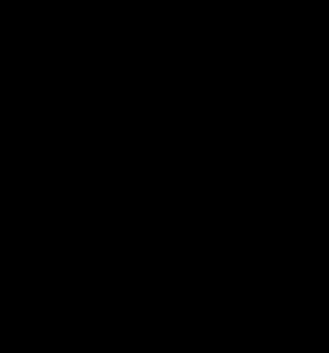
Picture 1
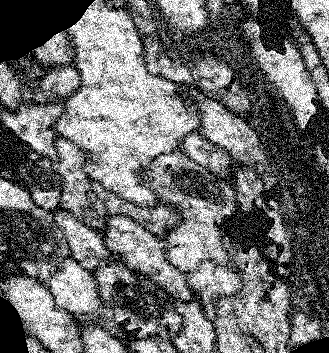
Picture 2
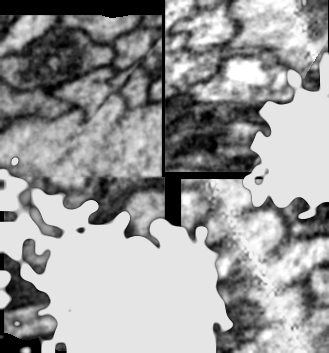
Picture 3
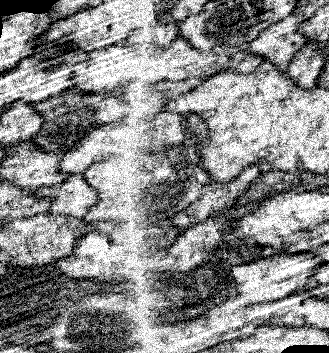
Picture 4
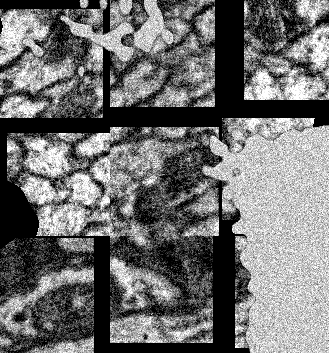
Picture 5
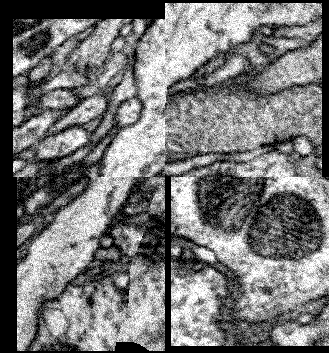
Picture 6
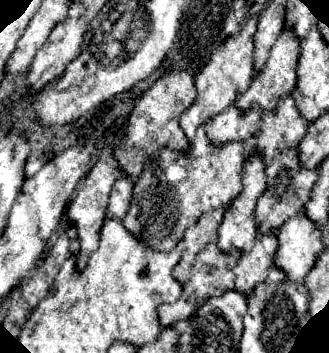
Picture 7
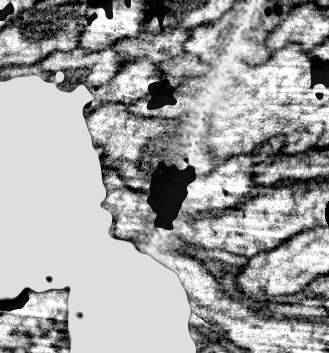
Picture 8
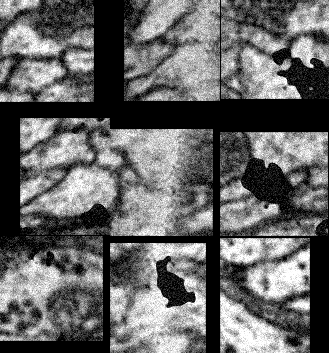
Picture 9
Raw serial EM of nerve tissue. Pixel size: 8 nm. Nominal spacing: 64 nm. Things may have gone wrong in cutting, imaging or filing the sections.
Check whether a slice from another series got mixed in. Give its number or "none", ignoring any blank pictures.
6

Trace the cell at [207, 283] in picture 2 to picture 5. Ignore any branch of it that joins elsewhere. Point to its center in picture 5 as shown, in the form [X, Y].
[83, 189]

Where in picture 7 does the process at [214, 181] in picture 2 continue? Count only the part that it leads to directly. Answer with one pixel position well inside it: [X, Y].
[172, 191]

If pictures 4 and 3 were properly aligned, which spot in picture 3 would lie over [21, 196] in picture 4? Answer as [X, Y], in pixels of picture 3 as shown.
[170, 26]

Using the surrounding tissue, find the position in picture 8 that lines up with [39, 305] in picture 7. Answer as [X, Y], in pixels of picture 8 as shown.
[326, 149]

